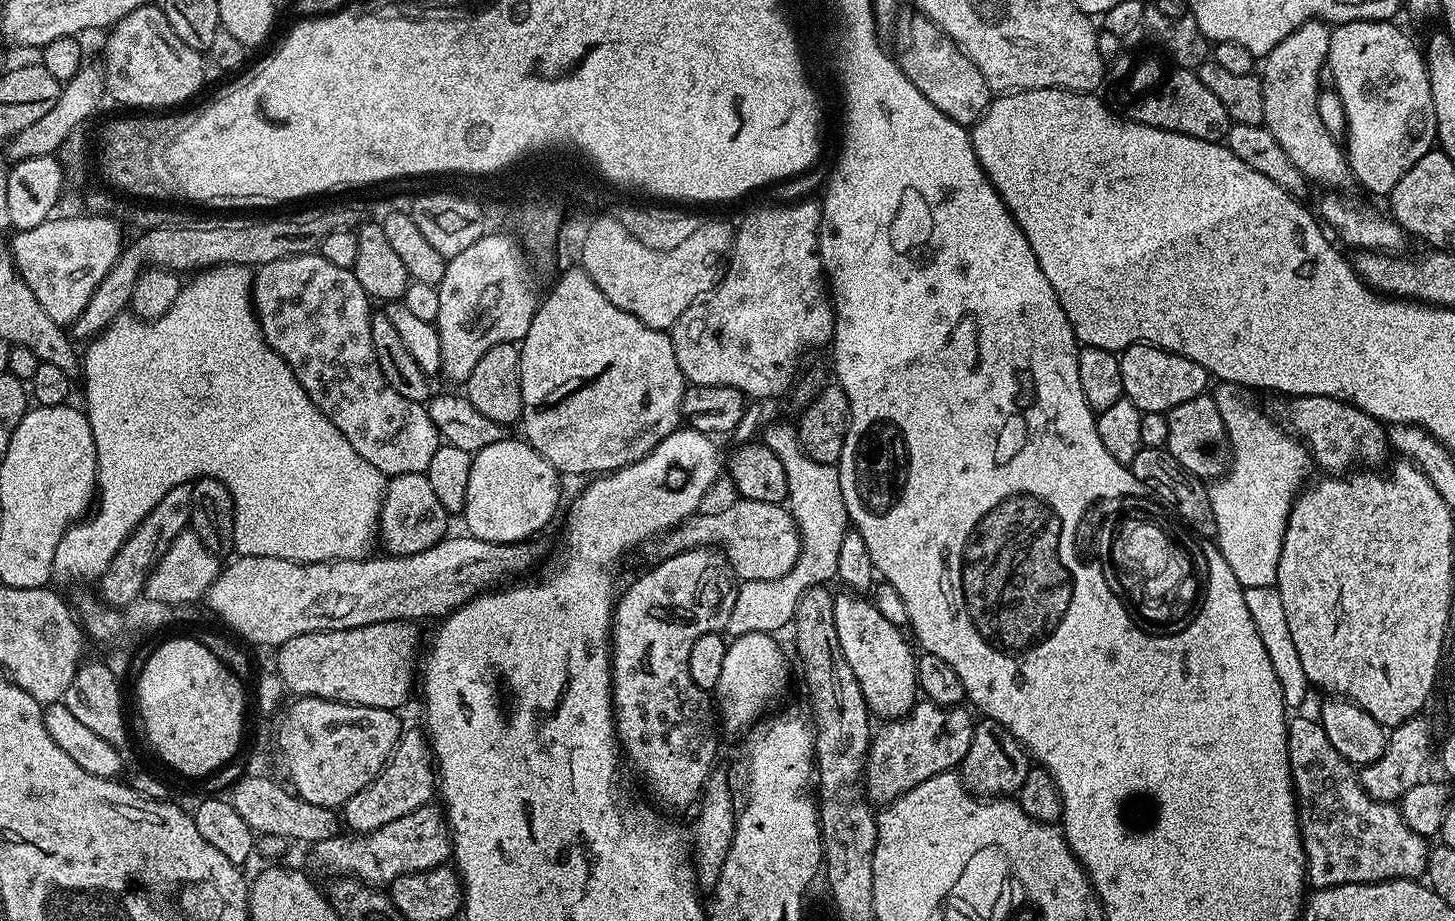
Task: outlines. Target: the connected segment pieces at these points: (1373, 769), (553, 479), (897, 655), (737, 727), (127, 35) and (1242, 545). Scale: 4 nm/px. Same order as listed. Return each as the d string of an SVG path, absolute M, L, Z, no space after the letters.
M1427 715L1412 716L1402 722L1397 728L1388 732L1388 745L1382 754L1372 764L1365 764L1359 769L1358 775L1366 794L1370 798L1380 800L1383 804L1399 802L1408 791L1425 779L1424 767L1428 759L1434 756L1434 740L1432 744L1432 724Z
M507 438L493 445L486 446L475 453L470 466L470 486L466 486L466 502L462 519L471 535L495 544L519 544L533 539L535 532L540 532L556 516L556 507L560 504L561 473L556 471L542 454L532 449L532 445L523 439Z
M847 590L835 593L834 626L842 654L846 662L850 662L850 670L854 670L854 678L860 683L869 713L876 715L877 712L884 716L880 718L888 720L899 720L901 716L907 716L918 702L917 653L912 652L913 645L909 637L904 637L899 627L888 622L871 599Z
M759 632L735 637L728 645L721 677L714 690L714 700L721 727L738 734L748 726L753 727L770 705L786 688L788 664L771 633Z
M149 2L113 24L107 36L102 63L104 87L109 97L132 108L128 110L172 110L187 105L203 86L205 57L174 34L163 7L155 8L155 3Z
M1220 382L1215 386L1216 405L1226 426L1232 458L1227 472L1208 489L1216 523L1214 543L1219 548L1222 558L1226 558L1226 566L1234 570L1234 578L1238 578L1238 582L1245 590L1271 589L1278 578L1278 562L1282 554L1282 542L1288 529L1288 516L1292 513L1293 501L1306 484L1304 479L1308 476L1308 464L1310 468L1310 453L1295 435L1287 431L1284 433L1266 413L1259 412L1244 397L1247 395L1237 385Z

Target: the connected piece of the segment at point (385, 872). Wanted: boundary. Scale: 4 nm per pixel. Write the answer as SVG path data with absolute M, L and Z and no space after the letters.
M435 803L424 804L402 818L394 818L374 832L337 834L311 845L310 852L328 872L347 874L373 886L388 886L400 876L411 872L428 872L449 863L452 846L448 821Z

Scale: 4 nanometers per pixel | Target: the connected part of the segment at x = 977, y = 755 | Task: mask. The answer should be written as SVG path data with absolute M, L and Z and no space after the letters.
M984 718L972 729L970 750L966 750L966 758L959 764L958 772L973 796L1008 798L1019 791L1029 767L1030 757L1014 734L1010 734L1006 726Z

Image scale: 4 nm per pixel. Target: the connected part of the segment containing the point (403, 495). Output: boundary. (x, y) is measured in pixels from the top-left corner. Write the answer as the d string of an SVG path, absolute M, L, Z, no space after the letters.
M423 472L418 474L402 474L393 476L387 481L384 489L384 501L380 507L380 527L378 529L379 539L389 553L394 556L409 556L418 554L430 546L434 546L445 539L449 531L448 513L438 502L438 494L430 487L427 475Z

